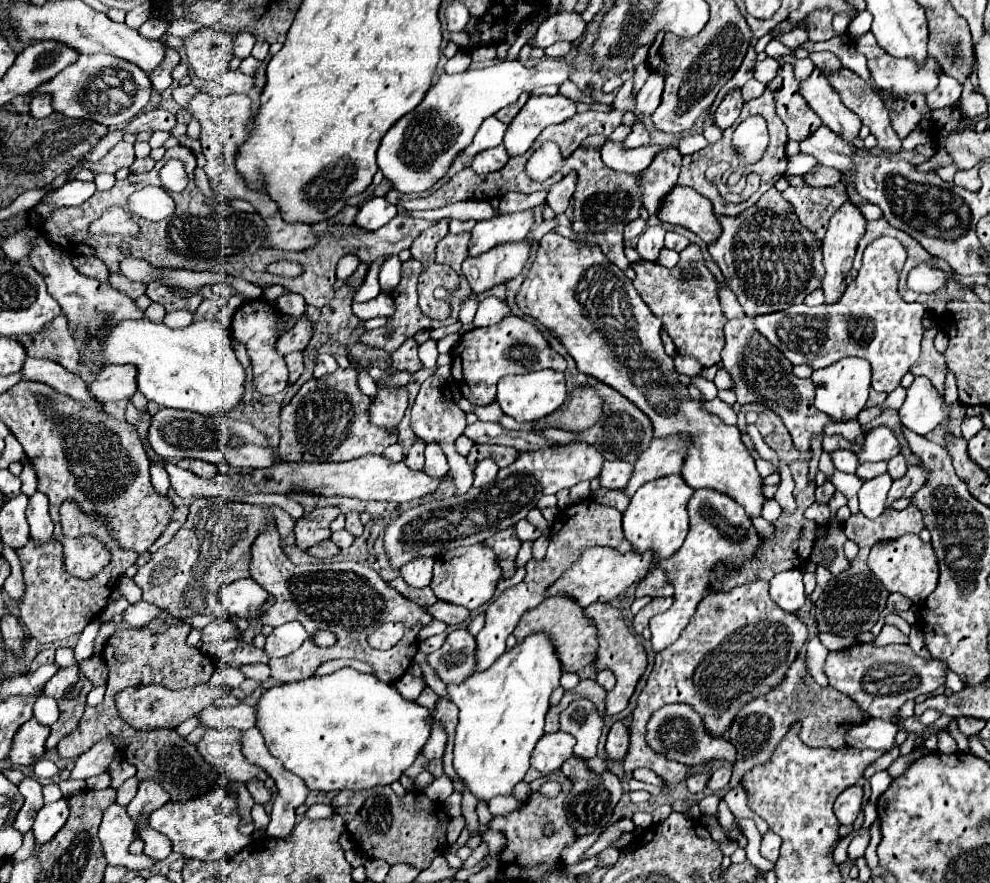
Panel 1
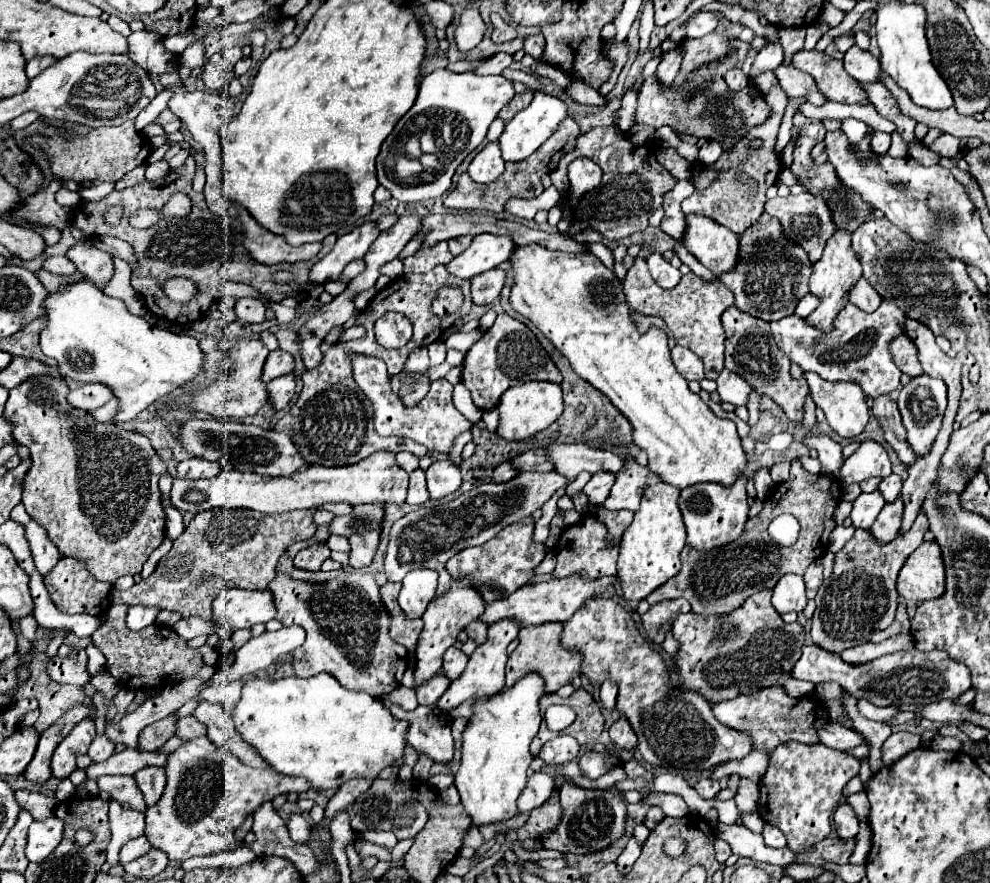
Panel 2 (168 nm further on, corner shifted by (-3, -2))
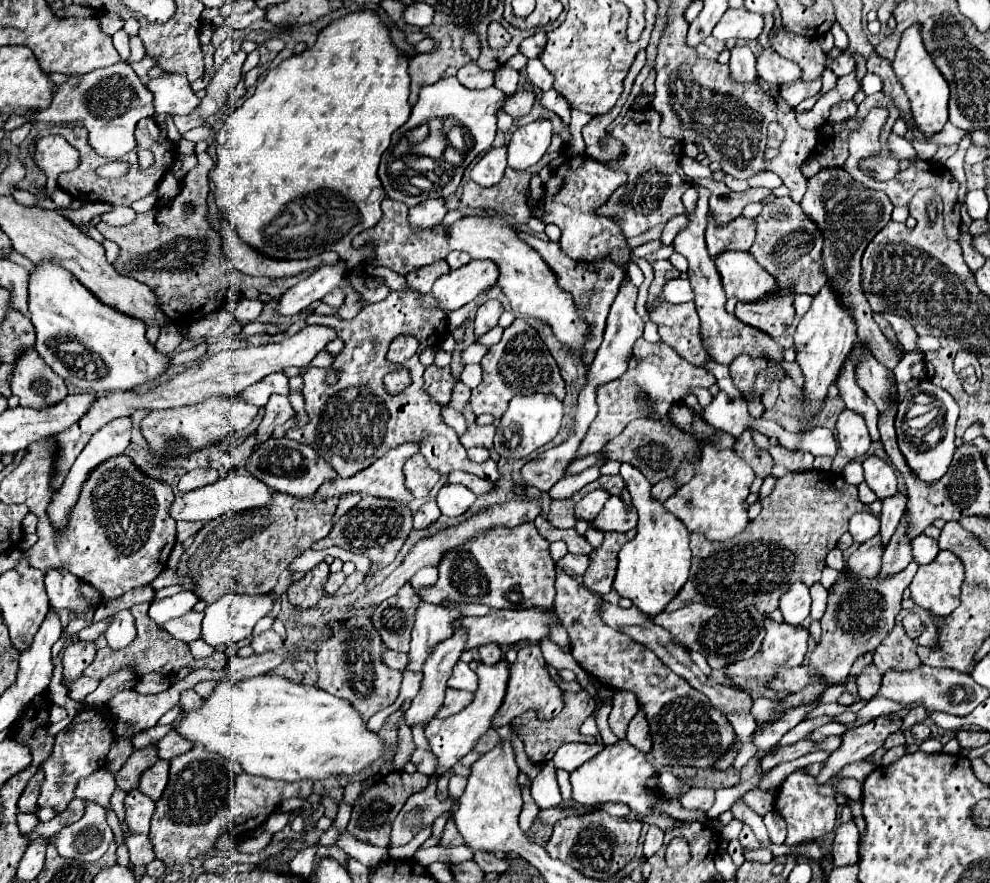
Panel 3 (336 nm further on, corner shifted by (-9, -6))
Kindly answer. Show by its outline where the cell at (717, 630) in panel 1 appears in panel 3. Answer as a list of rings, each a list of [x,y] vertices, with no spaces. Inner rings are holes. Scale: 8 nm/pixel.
[[[765,619],[765,639],[763,639],[763,647],[757,651],[757,655],[753,655],[749,661],[737,661],[733,665],[727,667],[733,683],[741,685],[741,689],[753,689],[757,685],[763,685],[765,681],[769,681],[781,667],[797,667],[803,663],[805,653],[807,653],[807,639],[809,639],[809,631],[801,625],[785,625],[785,623],[775,623],[771,619]]]

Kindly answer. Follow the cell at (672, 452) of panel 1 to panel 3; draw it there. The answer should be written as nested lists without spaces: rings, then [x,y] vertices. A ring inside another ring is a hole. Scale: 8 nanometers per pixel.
[[[613,495],[609,497],[609,501],[605,503],[605,507],[601,509],[601,513],[593,519],[593,529],[599,529],[603,533],[627,533],[629,529],[635,529],[637,525],[637,511],[625,511],[623,501]]]

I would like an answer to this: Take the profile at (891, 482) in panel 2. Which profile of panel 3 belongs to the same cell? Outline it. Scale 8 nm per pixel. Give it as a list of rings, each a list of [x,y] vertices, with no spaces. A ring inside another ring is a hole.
[[[897,493],[889,499],[883,499],[883,511],[881,511],[881,545],[887,547],[889,539],[893,537],[895,529],[897,529],[897,523],[901,521],[903,513],[905,513],[905,503],[907,503],[907,497]]]

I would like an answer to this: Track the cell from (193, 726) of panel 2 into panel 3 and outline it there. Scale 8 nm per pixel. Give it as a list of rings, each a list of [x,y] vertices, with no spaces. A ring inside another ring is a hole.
[[[171,731],[157,743],[157,755],[159,755],[159,759],[173,759],[181,753],[187,753],[191,747],[193,747],[191,741],[183,739],[175,731]]]

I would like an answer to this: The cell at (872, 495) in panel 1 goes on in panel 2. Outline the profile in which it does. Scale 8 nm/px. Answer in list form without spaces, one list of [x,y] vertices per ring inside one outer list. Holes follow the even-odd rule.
[[[879,491],[873,493],[861,493],[855,501],[853,501],[853,511],[851,511],[851,519],[855,527],[863,527],[869,529],[871,523],[877,519],[879,511],[883,509],[885,499],[879,495]]]

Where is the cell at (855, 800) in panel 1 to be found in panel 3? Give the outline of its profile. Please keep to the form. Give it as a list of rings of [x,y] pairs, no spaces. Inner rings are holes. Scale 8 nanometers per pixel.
[[[853,821],[841,823],[835,829],[835,841],[833,841],[833,865],[835,867],[847,867],[855,865],[859,861],[859,831]]]

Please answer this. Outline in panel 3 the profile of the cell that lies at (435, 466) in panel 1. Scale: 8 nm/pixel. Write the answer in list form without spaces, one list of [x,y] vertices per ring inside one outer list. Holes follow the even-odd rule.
[[[443,485],[437,495],[437,505],[443,515],[447,517],[459,517],[469,511],[469,507],[475,503],[477,495],[471,493],[463,485]]]

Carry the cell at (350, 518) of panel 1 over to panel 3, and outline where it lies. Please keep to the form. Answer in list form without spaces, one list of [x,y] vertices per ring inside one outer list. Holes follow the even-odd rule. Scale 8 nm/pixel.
[[[369,495],[369,497],[363,497],[353,509],[349,509],[335,523],[333,531],[325,539],[313,543],[311,549],[327,549],[327,547],[337,545],[347,551],[361,553],[361,555],[369,557],[373,569],[379,571],[397,557],[397,553],[401,551],[411,529],[413,529],[413,513],[407,503],[397,503],[391,499],[377,499],[377,497]]]

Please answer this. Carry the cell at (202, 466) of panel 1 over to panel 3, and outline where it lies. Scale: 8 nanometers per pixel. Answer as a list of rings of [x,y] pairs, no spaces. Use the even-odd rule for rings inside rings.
[[[207,467],[207,469],[193,469],[189,473],[185,473],[181,479],[179,479],[179,485],[177,489],[181,493],[189,493],[193,489],[199,489],[199,487],[205,487],[205,485],[211,485],[217,481],[217,471]]]

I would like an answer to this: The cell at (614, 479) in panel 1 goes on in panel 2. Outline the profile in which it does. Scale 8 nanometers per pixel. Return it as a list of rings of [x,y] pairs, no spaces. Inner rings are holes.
[[[599,471],[599,473],[595,473],[595,475],[591,477],[591,481],[585,485],[583,493],[589,497],[591,503],[601,505],[603,499],[607,499],[613,483],[615,483],[615,475],[613,475],[613,473],[609,473],[609,471],[603,473],[603,471]]]

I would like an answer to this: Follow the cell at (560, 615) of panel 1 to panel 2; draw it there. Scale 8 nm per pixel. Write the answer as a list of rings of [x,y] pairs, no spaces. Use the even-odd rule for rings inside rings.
[[[541,623],[535,627],[523,627],[519,631],[519,645],[509,655],[507,661],[507,683],[505,687],[511,687],[515,679],[521,679],[527,671],[537,671],[545,679],[545,691],[555,693],[559,687],[571,683],[571,679],[579,677],[583,655],[575,649],[561,645],[561,633],[563,623]]]

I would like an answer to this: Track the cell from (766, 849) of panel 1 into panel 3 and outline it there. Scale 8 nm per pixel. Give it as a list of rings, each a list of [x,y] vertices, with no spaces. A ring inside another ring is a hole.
[[[775,811],[767,813],[767,815],[765,815],[765,827],[767,827],[767,833],[769,833],[771,843],[781,845],[781,843],[785,841],[787,831],[785,831],[785,821],[781,819],[781,815],[777,815]]]

